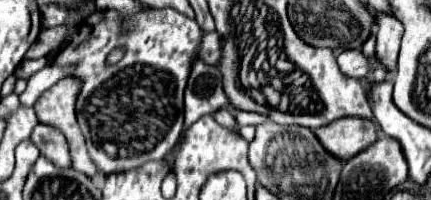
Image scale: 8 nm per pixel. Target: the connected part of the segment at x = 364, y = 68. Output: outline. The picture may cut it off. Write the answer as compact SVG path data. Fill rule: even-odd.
M344 50L338 56L338 66L346 76L360 80L380 66L380 58L376 54L368 58L362 50Z

